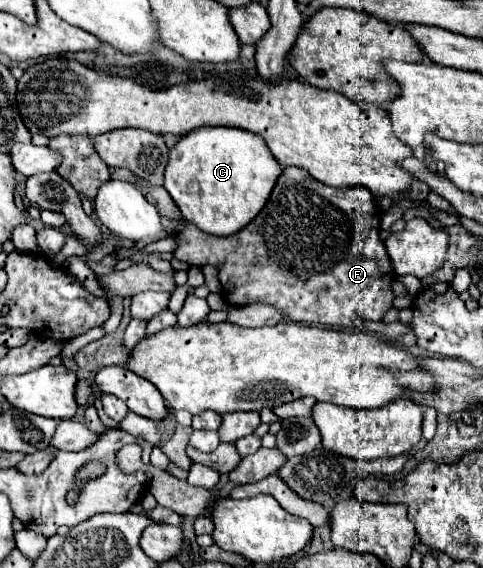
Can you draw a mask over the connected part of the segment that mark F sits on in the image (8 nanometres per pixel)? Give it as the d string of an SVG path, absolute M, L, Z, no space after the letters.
M286 167L254 221L228 237L204 233L186 221L174 235L174 257L198 267L216 265L220 269L222 295L232 305L262 301L282 309L286 319L292 321L352 327L358 319L382 321L396 297L392 291L396 275L392 273L392 265L388 265L388 253L380 239L380 219L382 213L374 203L374 195L364 185L356 185L356 189L332 189L310 177L310 173L304 173L304 169Z

